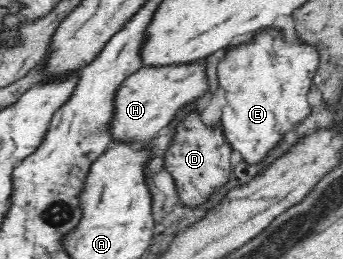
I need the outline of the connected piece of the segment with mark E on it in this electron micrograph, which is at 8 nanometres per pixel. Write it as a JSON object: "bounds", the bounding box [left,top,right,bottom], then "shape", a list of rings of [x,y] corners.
{"bounds":[217,28,319,164],"shape":[[[264,28],[249,41],[229,48],[218,61],[217,77],[219,85],[224,89],[224,106],[220,115],[220,123],[231,149],[237,149],[249,164],[265,157],[281,136],[299,120],[309,115],[310,105],[307,102],[307,91],[311,87],[313,73],[317,71],[319,51],[313,45],[307,45],[301,39],[287,40],[281,28]]]}

